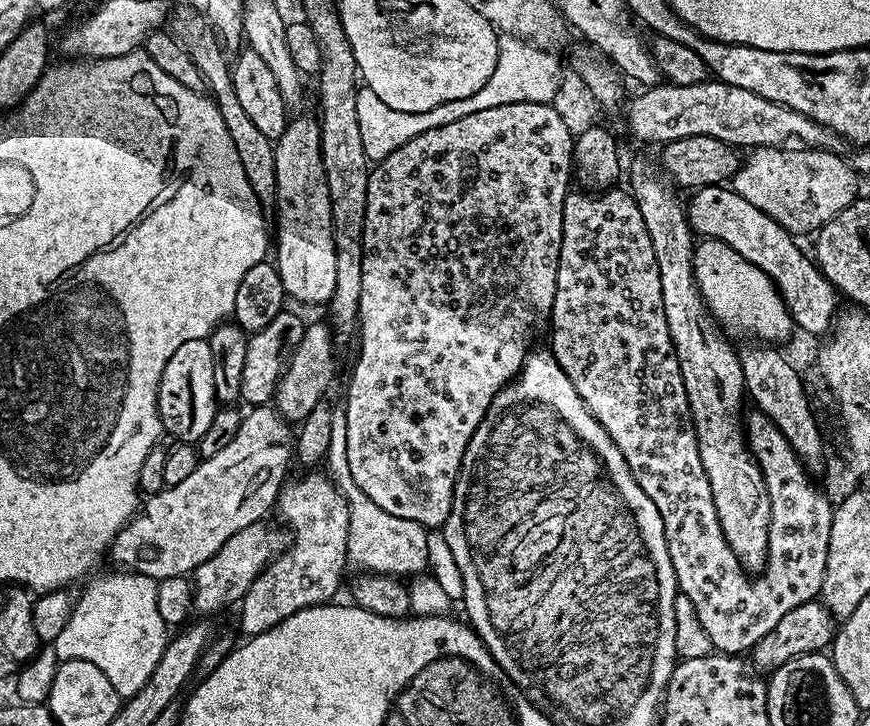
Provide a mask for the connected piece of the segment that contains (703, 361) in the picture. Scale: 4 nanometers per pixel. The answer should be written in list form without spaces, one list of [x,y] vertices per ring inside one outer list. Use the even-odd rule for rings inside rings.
[[[653,164],[633,166],[630,191],[638,202],[638,210],[642,210],[646,230],[650,230],[650,242],[654,242],[654,258],[658,258],[658,274],[662,278],[662,304],[686,388],[699,457],[707,471],[715,510],[727,544],[734,550],[745,571],[760,572],[768,560],[772,511],[764,475],[747,447],[742,425],[742,404],[744,400],[746,402],[747,388],[739,351],[727,340],[729,337],[725,329],[708,309],[700,287],[696,285],[694,256],[697,241],[692,227],[688,225],[685,205],[682,200],[680,204],[676,197],[677,189]]]

